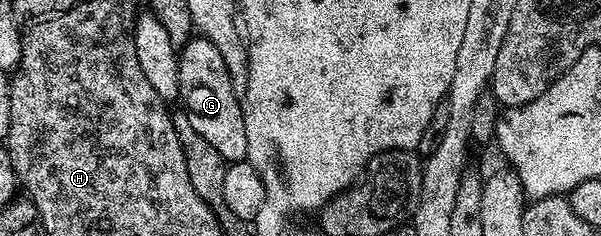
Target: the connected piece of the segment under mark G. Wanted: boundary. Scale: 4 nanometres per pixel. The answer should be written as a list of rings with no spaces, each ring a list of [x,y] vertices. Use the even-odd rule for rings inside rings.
[[[193,35],[189,38],[189,41],[186,42],[185,45],[181,46],[179,49],[179,59],[178,59],[178,83],[180,85],[180,100],[183,104],[183,110],[185,111],[187,118],[191,119],[191,124],[195,127],[195,131],[199,133],[199,135],[203,136],[207,139],[207,142],[211,143],[212,147],[215,147],[217,151],[219,151],[219,155],[222,156],[222,159],[225,160],[226,163],[232,163],[234,161],[244,161],[247,158],[247,127],[243,123],[243,111],[239,107],[239,99],[235,95],[235,91],[233,90],[233,84],[231,83],[231,75],[227,71],[227,63],[223,63],[223,55],[219,55],[219,47],[215,47],[215,43],[211,43],[205,37],[200,35]]]

